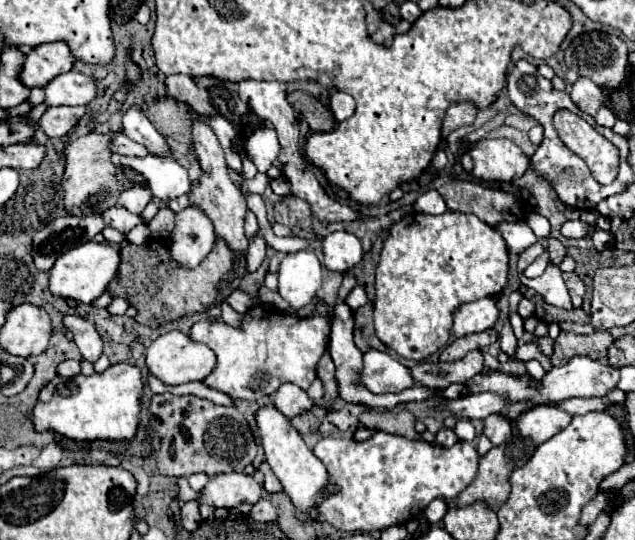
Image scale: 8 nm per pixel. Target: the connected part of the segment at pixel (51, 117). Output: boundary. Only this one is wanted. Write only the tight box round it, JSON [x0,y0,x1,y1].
[38,107,84,139]

